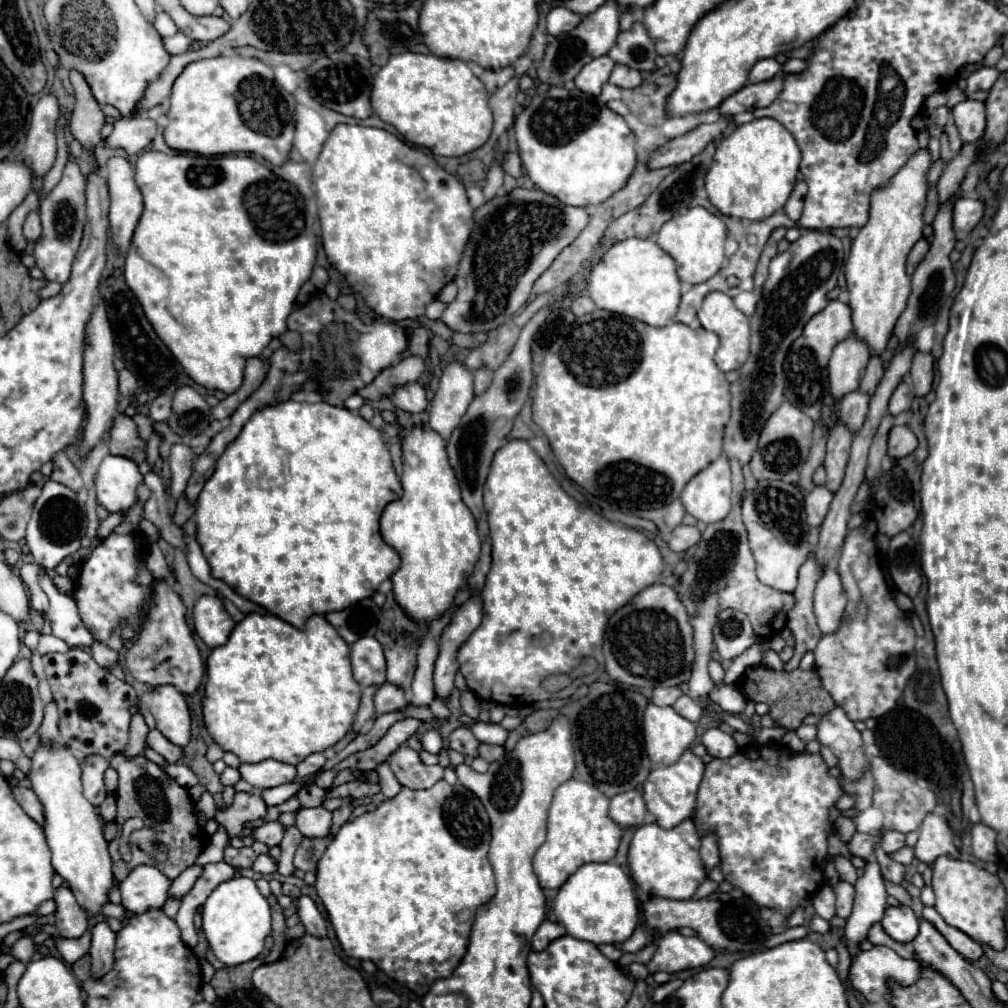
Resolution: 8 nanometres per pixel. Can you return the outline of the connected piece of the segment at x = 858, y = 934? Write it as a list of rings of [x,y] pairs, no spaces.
[[[869,861],[865,865],[863,877],[855,883],[855,891],[853,913],[845,925],[845,941],[851,955],[861,953],[861,943],[865,941],[869,927],[881,921],[887,905],[887,891],[877,861]]]

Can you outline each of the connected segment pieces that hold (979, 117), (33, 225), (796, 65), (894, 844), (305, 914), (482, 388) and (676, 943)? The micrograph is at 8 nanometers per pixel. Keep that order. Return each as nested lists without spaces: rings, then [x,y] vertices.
[[[967,99],[953,107],[953,119],[963,143],[977,143],[985,131],[985,103]]]
[[[31,211],[25,219],[25,225],[23,225],[23,231],[25,231],[25,237],[27,241],[37,241],[39,235],[41,235],[41,219],[39,219],[39,213],[37,211]]]
[[[792,58],[782,65],[782,73],[800,73],[804,71],[806,67],[807,63],[805,60]]]
[[[887,831],[887,833],[881,837],[879,845],[885,849],[885,853],[895,853],[895,851],[899,851],[901,847],[905,847],[905,835],[901,835],[901,833],[897,833],[897,831]]]
[[[301,895],[297,899],[297,915],[301,917],[301,923],[305,925],[305,929],[311,933],[311,935],[327,935],[327,927],[325,927],[325,919],[323,915],[319,913],[317,905],[313,903],[313,899],[309,895]]]
[[[477,369],[473,375],[475,375],[475,395],[485,393],[493,381],[493,373],[489,369]]]
[[[671,931],[657,941],[657,951],[647,963],[647,969],[649,973],[679,973],[685,969],[705,967],[713,957],[715,951],[699,937],[685,937],[681,933]]]

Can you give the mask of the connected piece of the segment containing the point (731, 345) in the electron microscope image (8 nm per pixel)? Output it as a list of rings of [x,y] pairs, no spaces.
[[[721,291],[709,293],[697,315],[701,325],[721,339],[715,355],[717,367],[721,371],[739,369],[749,357],[749,319]]]

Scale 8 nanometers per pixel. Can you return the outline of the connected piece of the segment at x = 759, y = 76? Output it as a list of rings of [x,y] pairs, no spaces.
[[[761,59],[753,65],[753,69],[749,71],[749,81],[747,83],[763,83],[763,81],[771,81],[775,75],[779,75],[781,65],[775,59]]]

